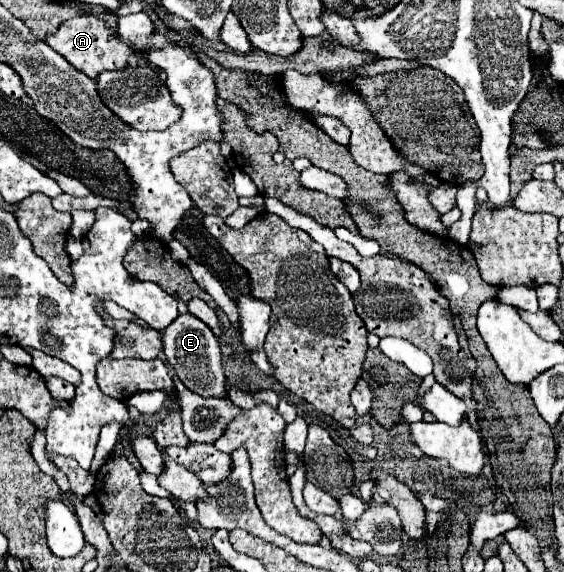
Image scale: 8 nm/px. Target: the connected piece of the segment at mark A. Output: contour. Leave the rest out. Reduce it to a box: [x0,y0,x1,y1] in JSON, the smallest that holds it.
[45,16,135,78]

